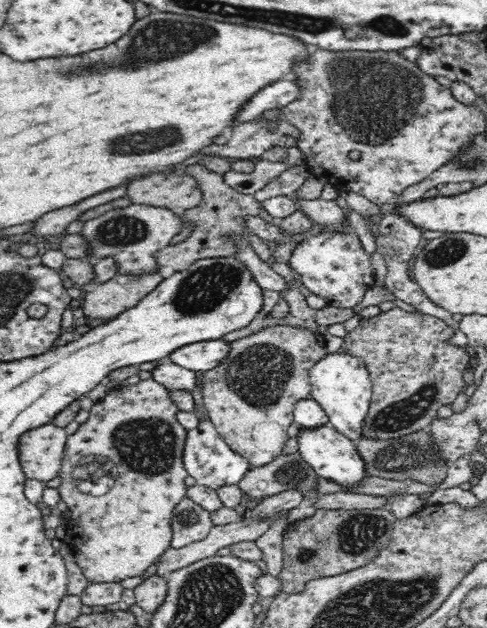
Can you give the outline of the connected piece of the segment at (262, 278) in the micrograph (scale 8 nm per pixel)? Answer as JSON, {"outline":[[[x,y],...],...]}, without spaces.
{"outline":[[[236,239],[238,244],[238,253],[236,258],[242,261],[250,272],[254,274],[256,282],[260,284],[262,289],[267,289],[280,293],[286,293],[290,289],[288,281],[282,277],[282,275],[273,271],[270,265],[266,262],[262,262],[260,258],[254,253],[253,249],[249,248],[245,239]]]}

